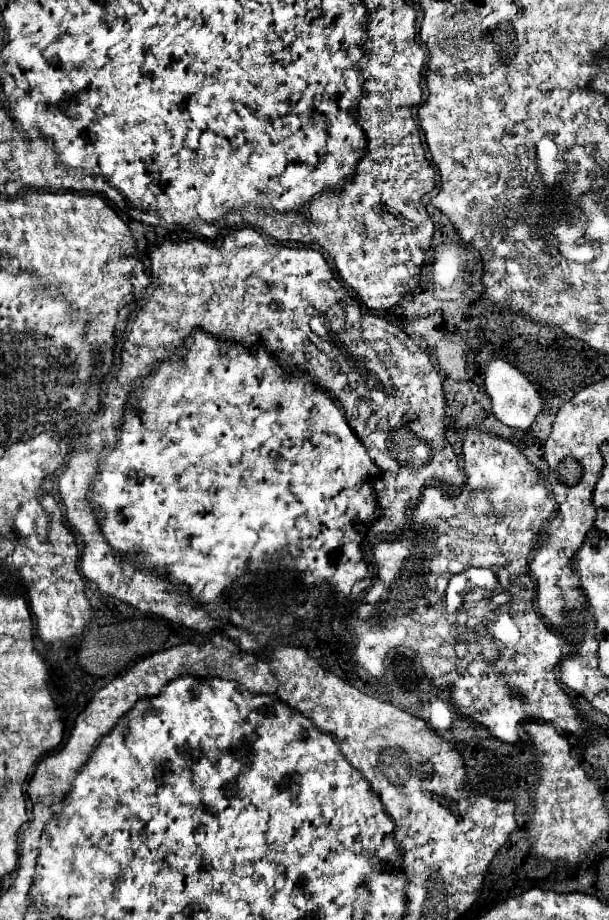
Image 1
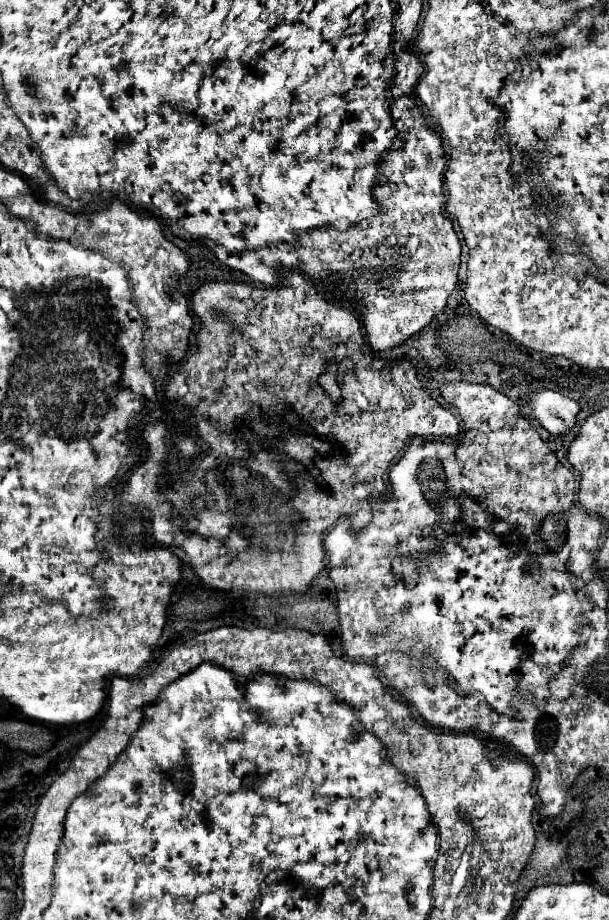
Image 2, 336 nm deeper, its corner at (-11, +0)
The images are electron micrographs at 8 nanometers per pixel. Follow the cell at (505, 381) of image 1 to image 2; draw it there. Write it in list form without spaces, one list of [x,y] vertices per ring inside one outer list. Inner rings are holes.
[[[543,389],[539,393],[531,393],[523,401],[531,407],[533,417],[553,437],[569,433],[575,427],[577,413],[581,409],[577,401],[573,401],[573,399],[569,399],[569,397],[561,395],[561,393],[549,391],[549,389]]]

